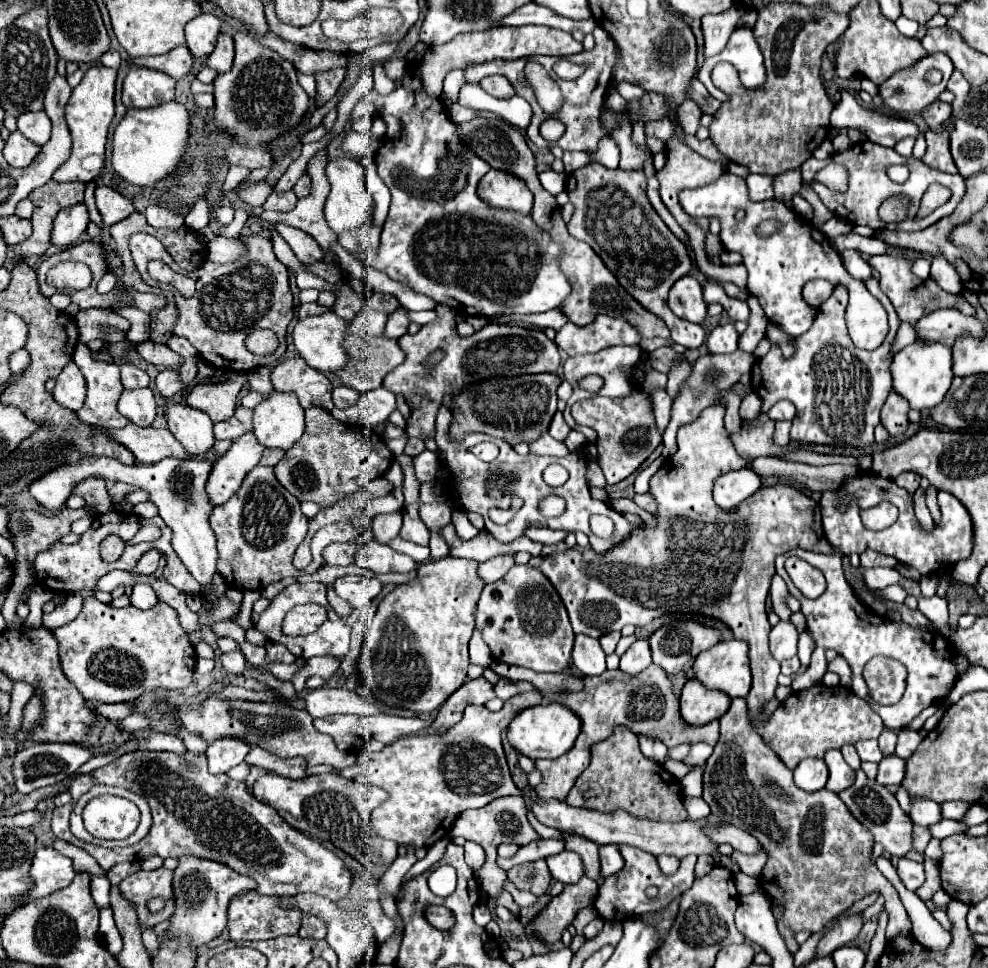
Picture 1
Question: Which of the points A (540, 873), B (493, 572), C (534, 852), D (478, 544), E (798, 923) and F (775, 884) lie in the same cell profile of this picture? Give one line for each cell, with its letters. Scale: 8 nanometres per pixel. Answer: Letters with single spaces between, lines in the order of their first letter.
A
B
C
D
E F

